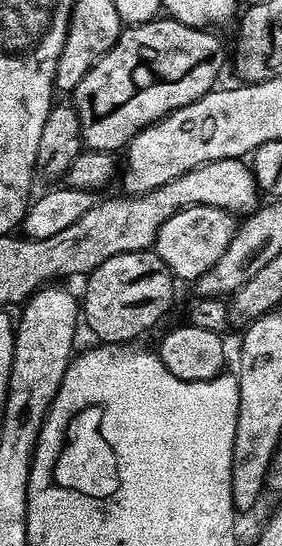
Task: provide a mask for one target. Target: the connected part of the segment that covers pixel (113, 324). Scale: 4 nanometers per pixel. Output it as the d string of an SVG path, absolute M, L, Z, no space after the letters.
M155 251L127 252L114 258L106 258L102 266L98 266L86 277L88 285L82 296L82 320L97 336L97 341L108 346L124 346L135 336L148 332L160 320L160 312L168 308L164 300L160 300L160 272L162 265Z

